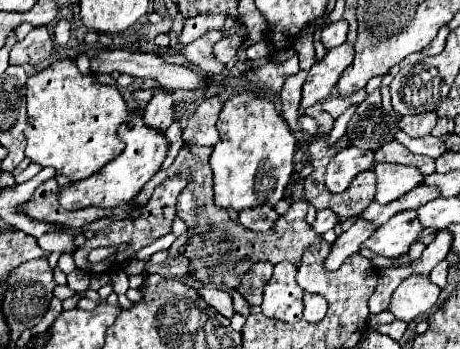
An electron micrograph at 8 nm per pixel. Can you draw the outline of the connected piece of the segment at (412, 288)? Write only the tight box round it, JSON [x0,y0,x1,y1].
[389,275,441,323]

